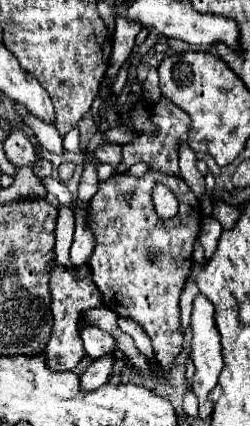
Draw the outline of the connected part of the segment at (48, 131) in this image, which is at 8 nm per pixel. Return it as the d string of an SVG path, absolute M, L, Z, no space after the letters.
M16 105L16 111L20 113L22 121L24 121L26 125L32 127L32 131L36 133L36 137L38 137L38 141L40 141L40 145L42 145L44 149L48 149L48 151L52 151L52 153L58 153L58 155L64 153L62 137L60 137L60 133L56 131L56 127L46 125L46 123L42 123L40 119L32 117L32 115L22 107L22 105Z

